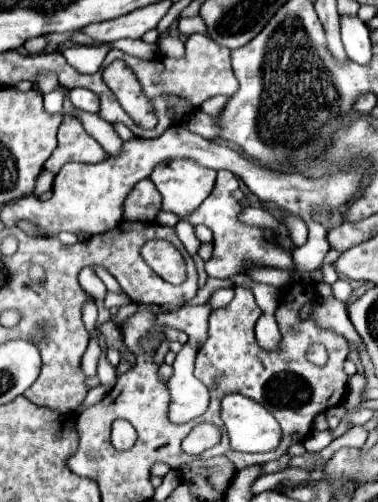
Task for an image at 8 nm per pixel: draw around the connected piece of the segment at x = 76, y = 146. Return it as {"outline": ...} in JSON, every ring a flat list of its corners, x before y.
{"outline":[[64,118,64,124,58,130,58,146,46,160,44,168,58,174,68,162,102,162,106,156,108,154,102,150,102,146,84,132,80,122]]}

